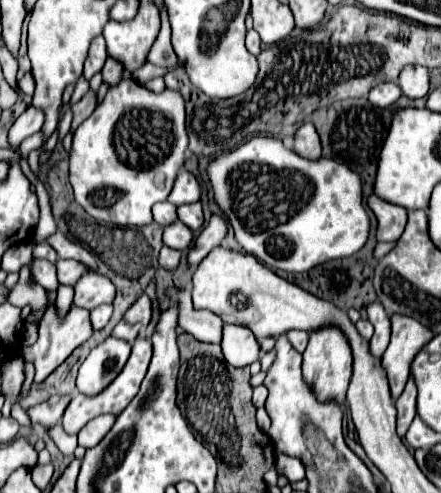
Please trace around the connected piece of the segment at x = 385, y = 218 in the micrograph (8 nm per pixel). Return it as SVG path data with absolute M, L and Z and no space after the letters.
M374 194L368 196L368 206L376 216L376 240L378 242L394 242L402 236L402 226L406 226L406 208L388 204Z

